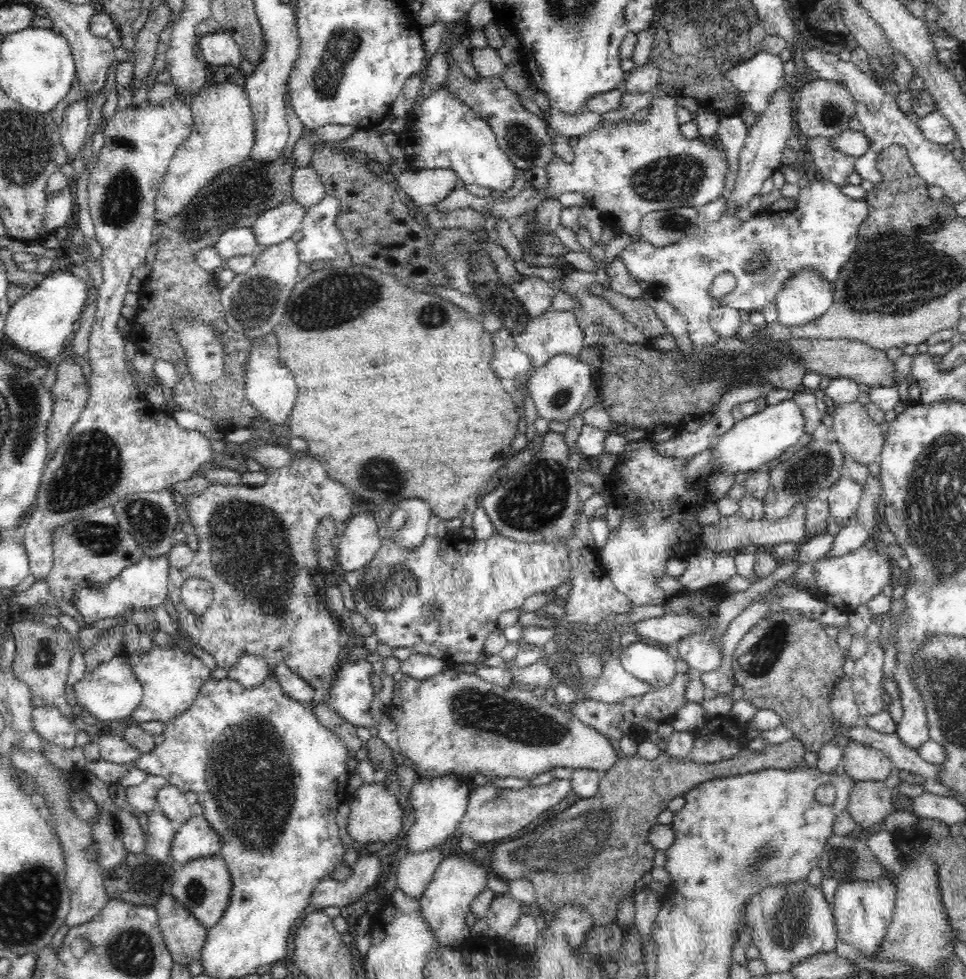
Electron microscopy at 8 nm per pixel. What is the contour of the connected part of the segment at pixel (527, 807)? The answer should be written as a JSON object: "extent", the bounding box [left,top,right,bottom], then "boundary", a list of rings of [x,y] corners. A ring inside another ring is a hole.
{"extent":[452,779,570,848],"boundary":[[[554,779],[546,785],[526,788],[523,791],[504,790],[504,788],[493,788],[492,786],[470,790],[470,800],[468,800],[466,814],[462,816],[460,824],[452,832],[454,833],[452,846],[454,848],[458,846],[460,834],[470,836],[476,843],[495,842],[496,840],[502,840],[502,838],[508,838],[508,836],[514,836],[520,830],[524,830],[528,824],[532,824],[532,820],[536,820],[544,810],[558,804],[570,790],[569,780],[559,779]]]}

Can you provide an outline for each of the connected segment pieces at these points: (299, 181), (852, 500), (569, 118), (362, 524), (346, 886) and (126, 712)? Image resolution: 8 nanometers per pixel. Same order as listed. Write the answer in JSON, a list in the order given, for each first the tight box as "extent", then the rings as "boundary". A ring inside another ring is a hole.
[{"extent":[290,167,327,208],"boundary":[[[296,167],[292,174],[292,192],[290,199],[309,208],[315,207],[327,194],[320,175],[312,168]]]},{"extent":[828,475,862,528],"boundary":[[[844,475],[829,488],[828,498],[831,516],[834,516],[838,525],[844,528],[849,519],[857,512],[861,497],[862,486],[852,477]]]},{"extent":[542,107,603,138],"boundary":[[[552,107],[542,111],[542,116],[556,135],[576,136],[578,138],[598,127],[603,117],[602,114],[596,114],[591,110],[580,111],[575,115],[566,115]]]},{"extent":[338,513,383,573],"boundary":[[[360,513],[352,516],[338,539],[338,566],[341,573],[360,571],[374,559],[383,540],[379,536],[381,519]]]},{"extent":[310,851,383,910],"boundary":[[[361,851],[361,856],[351,872],[351,877],[343,881],[326,876],[314,886],[314,892],[310,896],[310,908],[322,910],[328,906],[348,906],[352,904],[363,894],[366,894],[370,888],[376,885],[378,874],[381,874],[383,863],[380,857],[374,854]]]},{"extent":[74,654,143,725],"boundary":[[[122,654],[116,655],[108,662],[98,664],[90,672],[85,672],[80,681],[74,685],[76,702],[80,708],[90,711],[99,720],[99,725],[112,720],[123,720],[128,718],[143,697],[142,685],[132,674],[128,666],[128,659]]]}]

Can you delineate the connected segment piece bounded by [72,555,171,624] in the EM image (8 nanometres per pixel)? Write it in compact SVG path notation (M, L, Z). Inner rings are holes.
M167 555L158 556L158 558L142 558L137 564L132 564L120 572L120 576L116 576L116 579L108 582L104 587L80 586L72 599L72 605L84 618L85 624L94 624L104 618L124 616L132 608L137 611L150 608L153 613L160 606L164 607L166 596L169 596L170 568Z

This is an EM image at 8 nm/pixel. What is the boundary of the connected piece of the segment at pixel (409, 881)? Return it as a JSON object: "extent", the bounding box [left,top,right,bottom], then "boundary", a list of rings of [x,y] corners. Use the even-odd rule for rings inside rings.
{"extent":[397,848,444,902],"boundary":[[[428,848],[424,852],[405,853],[398,864],[397,888],[418,902],[444,857],[436,848]]]}

